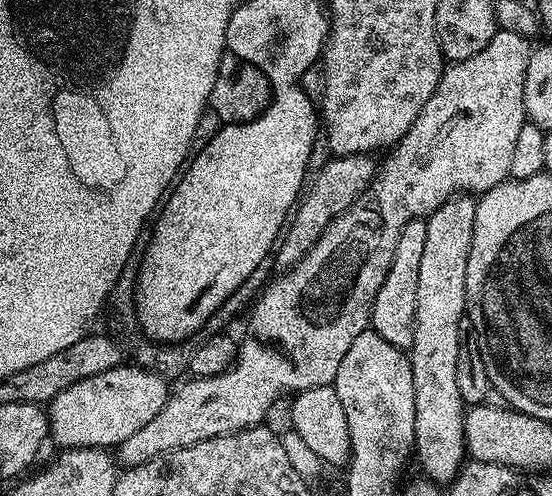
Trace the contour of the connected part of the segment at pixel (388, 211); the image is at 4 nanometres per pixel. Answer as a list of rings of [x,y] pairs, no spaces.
[[[499,30],[476,56],[443,69],[436,92],[432,92],[412,128],[389,151],[390,159],[383,166],[381,163],[366,190],[339,218],[328,224],[320,240],[316,240],[314,247],[295,266],[263,292],[262,299],[254,306],[250,338],[241,339],[233,366],[211,378],[191,377],[191,382],[184,383],[179,390],[177,387],[159,414],[116,447],[117,461],[123,467],[142,466],[153,458],[197,442],[248,430],[267,421],[266,413],[285,390],[297,392],[333,383],[344,356],[348,356],[348,348],[352,348],[352,340],[370,326],[370,309],[376,292],[380,292],[380,284],[384,284],[384,276],[388,276],[388,268],[392,268],[404,224],[413,218],[425,219],[456,194],[473,192],[481,196],[511,177],[512,151],[520,128],[528,120],[524,108],[524,76],[528,72],[531,49],[532,42],[527,35]]]

